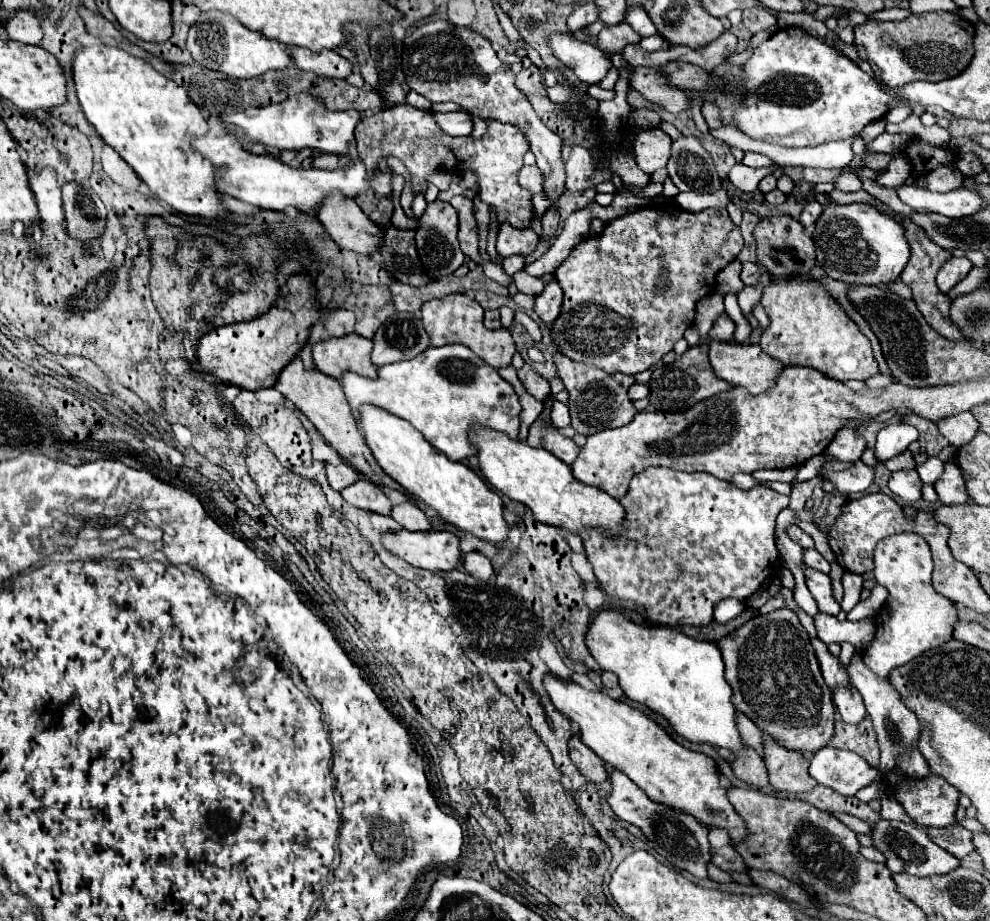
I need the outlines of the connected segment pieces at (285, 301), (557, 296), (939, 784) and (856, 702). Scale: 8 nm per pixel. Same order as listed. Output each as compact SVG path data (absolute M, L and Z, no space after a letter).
M308 276L288 278L288 288L290 294L280 296L276 306L272 306L264 316L250 322L214 328L204 334L196 348L194 370L202 376L210 374L222 384L232 384L242 390L254 392L258 388L272 388L280 370L308 342L310 326L320 318L316 310L316 290Z
M552 282L548 288L544 288L544 292L536 298L534 302L534 312L538 314L538 318L546 324L554 322L556 316L560 314L560 306L562 306L562 288L558 286L558 282Z
M932 774L924 780L908 778L894 790L894 796L906 814L924 828L946 828L956 822L960 792L940 776Z
M856 688L834 690L834 704L846 724L860 724L866 718L866 708Z

